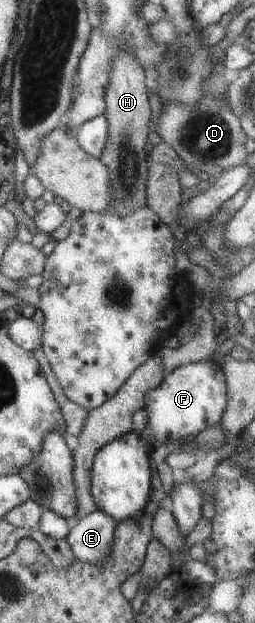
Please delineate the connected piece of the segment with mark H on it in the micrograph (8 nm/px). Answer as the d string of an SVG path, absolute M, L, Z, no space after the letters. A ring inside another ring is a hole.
M120 51L116 57L110 59L108 85L104 91L106 107L103 111L106 115L108 129L99 160L108 170L108 183L111 185L111 199L114 202L111 202L104 212L112 211L114 215L123 216L147 205L145 203L145 185L148 153L145 150L145 144L150 131L148 93L149 90L144 86L144 70L136 63L132 53Z

